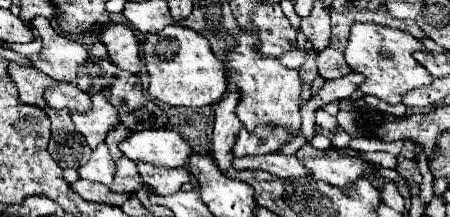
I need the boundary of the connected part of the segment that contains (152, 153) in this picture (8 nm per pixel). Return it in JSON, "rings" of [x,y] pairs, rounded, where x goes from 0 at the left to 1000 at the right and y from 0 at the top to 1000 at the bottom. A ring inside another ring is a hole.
{"rings":[[[320,599],[320,608],[293,608],[284,645],[271,654],[271,710],[289,728],[293,747],[333,747],[338,765],[369,765],[369,774],[400,774],[413,765],[422,728],[422,664],[391,618],[387,599]]]}

